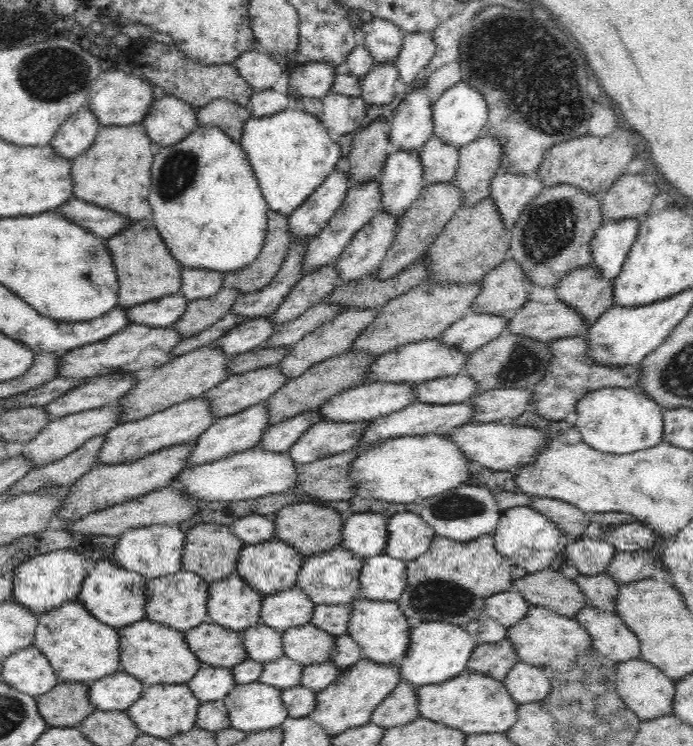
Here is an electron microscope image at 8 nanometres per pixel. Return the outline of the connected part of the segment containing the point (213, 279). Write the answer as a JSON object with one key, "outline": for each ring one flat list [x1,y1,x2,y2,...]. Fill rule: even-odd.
{"outline":[[182,267,179,290,189,301,208,298,223,288,224,273,216,270]]}

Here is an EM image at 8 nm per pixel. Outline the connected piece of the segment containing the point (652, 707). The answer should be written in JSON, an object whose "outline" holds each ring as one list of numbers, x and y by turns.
{"outline":[[641,658,617,663,617,692,625,706,642,721,663,717,672,713,675,681,666,676,659,668]]}

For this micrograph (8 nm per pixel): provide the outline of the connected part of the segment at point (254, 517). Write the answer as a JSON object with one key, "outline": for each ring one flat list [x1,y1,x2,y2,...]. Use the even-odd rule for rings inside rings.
{"outline":[[252,514,236,519,232,524,233,533,246,544,274,540,275,521,264,515]]}

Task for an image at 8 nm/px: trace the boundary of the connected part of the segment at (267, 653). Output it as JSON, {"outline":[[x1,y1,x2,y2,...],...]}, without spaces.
{"outline":[[258,624,238,633,247,655,257,663,272,662,285,654,282,634,269,626]]}

